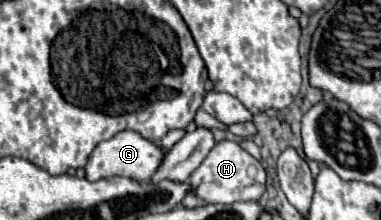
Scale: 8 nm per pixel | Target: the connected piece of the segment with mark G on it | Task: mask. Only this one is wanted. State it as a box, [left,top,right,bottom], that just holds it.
[85,131,165,181]

